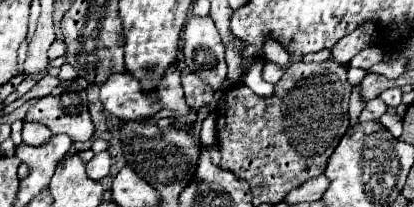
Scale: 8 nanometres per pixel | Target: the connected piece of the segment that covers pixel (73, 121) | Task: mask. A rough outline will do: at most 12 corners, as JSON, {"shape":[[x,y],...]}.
{"shape":[[77,80],[39,98],[25,120],[87,142],[95,126]]}

